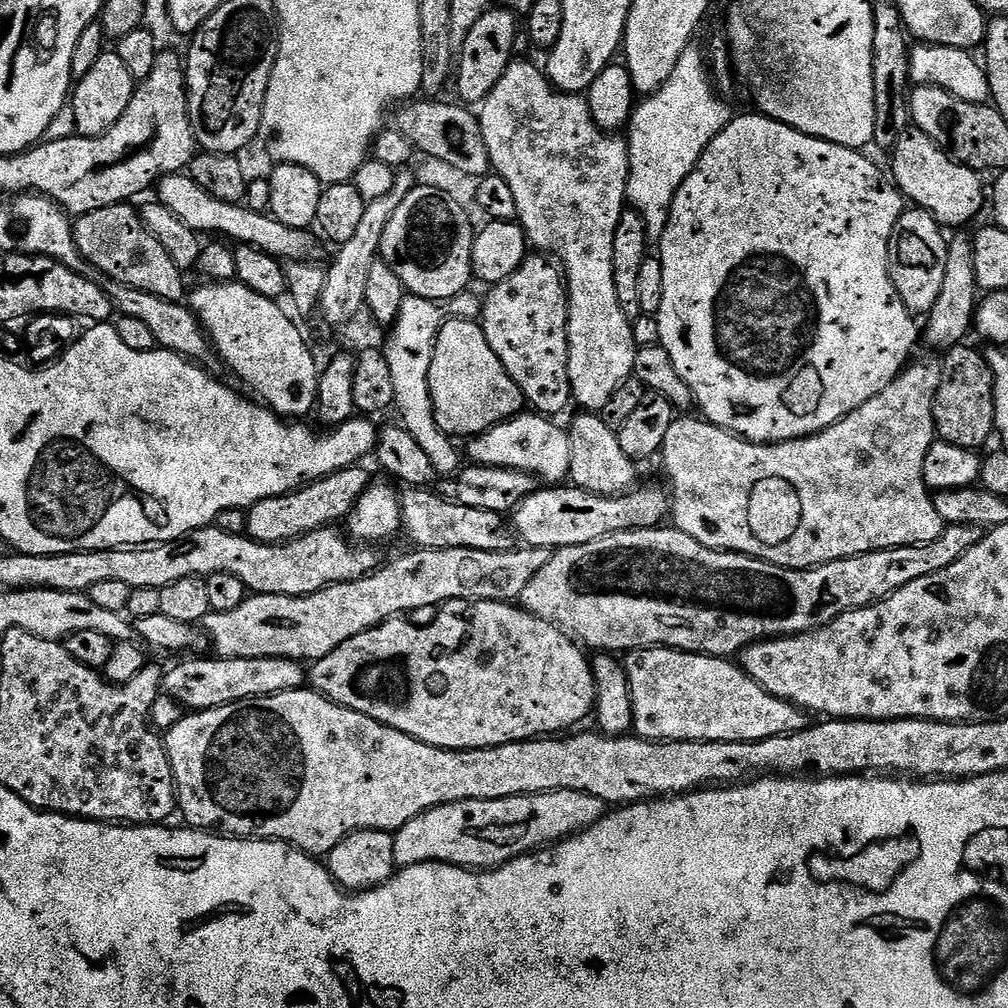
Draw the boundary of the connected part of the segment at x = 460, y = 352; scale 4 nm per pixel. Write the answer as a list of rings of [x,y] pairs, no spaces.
[[[452,318],[445,319],[444,325],[436,334],[436,349],[430,366],[430,398],[438,426],[447,436],[453,438],[459,436],[475,438],[481,432],[488,432],[494,425],[512,419],[523,409],[520,407],[525,407],[526,404],[524,395],[521,394],[514,378],[510,378],[506,366],[502,366],[498,354],[490,350],[490,342],[486,342],[483,327],[477,321],[475,324],[472,320],[452,320]]]

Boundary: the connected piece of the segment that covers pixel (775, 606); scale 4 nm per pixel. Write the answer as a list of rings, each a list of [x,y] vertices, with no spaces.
[[[949,524],[945,527],[941,536],[934,538],[934,542],[867,552],[854,558],[835,560],[829,564],[819,564],[816,568],[780,568],[777,564],[767,564],[765,560],[756,560],[752,556],[744,556],[741,552],[721,552],[715,548],[707,548],[702,546],[702,542],[690,538],[690,534],[681,532],[675,526],[664,527],[633,528],[626,532],[615,532],[612,536],[603,536],[594,542],[555,549],[549,555],[546,566],[542,566],[542,570],[538,570],[538,574],[534,574],[534,578],[530,578],[530,582],[526,582],[526,590],[522,590],[519,603],[527,612],[533,612],[536,616],[549,620],[560,631],[572,637],[577,644],[588,650],[627,654],[635,652],[637,648],[659,646],[661,648],[675,648],[677,652],[696,652],[699,656],[732,658],[743,652],[745,648],[756,644],[759,640],[775,640],[782,636],[801,636],[804,632],[812,632],[816,628],[825,628],[831,620],[837,620],[842,614],[853,612],[859,608],[868,608],[880,600],[887,600],[889,596],[893,596],[898,590],[902,590],[902,586],[910,586],[910,582],[918,582],[918,578],[926,578],[930,574],[938,574],[938,570],[946,570],[946,566],[954,566],[954,562],[958,562],[958,558],[962,558],[962,554],[966,554],[966,550],[973,548],[980,541],[982,535],[981,529],[974,526]]]

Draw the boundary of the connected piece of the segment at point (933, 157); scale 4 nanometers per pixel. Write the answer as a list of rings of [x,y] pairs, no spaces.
[[[912,126],[907,132],[904,132],[896,142],[895,148],[890,152],[892,157],[891,179],[897,188],[900,189],[901,196],[905,201],[911,202],[915,207],[922,208],[928,212],[940,223],[945,229],[960,230],[968,224],[980,211],[986,208],[986,184],[982,181],[981,173],[975,168],[967,168],[959,160],[953,158],[939,144],[934,143],[926,134],[922,134],[922,130],[918,130]]]

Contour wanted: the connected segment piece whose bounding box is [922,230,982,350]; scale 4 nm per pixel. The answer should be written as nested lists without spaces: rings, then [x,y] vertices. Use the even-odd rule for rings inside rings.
[[[960,230],[955,233],[956,237],[948,240],[948,253],[946,254],[946,275],[942,281],[942,290],[938,293],[938,302],[934,302],[934,306],[929,310],[926,323],[922,328],[922,340],[929,344],[932,348],[940,348],[939,350],[947,350],[954,348],[958,344],[963,344],[969,338],[968,331],[971,333],[974,328],[976,318],[976,309],[978,301],[982,296],[982,289],[978,282],[978,274],[974,268],[974,246],[972,245],[973,237],[967,236],[967,231]]]

